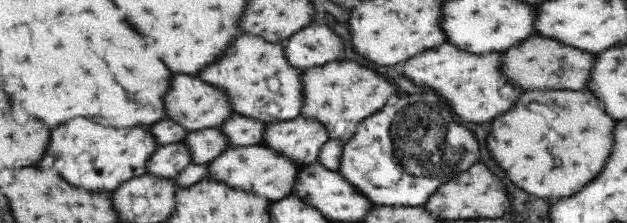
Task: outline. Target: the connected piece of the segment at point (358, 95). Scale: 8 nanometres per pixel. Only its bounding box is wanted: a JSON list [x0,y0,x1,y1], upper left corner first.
[299,61,397,139]

